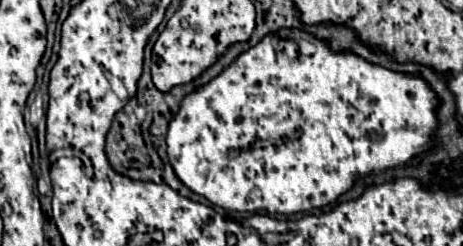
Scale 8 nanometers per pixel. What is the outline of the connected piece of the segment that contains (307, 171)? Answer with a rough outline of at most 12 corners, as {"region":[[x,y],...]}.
{"region":[[266,35],[184,97],[178,179],[300,213],[418,161],[418,77]]}

